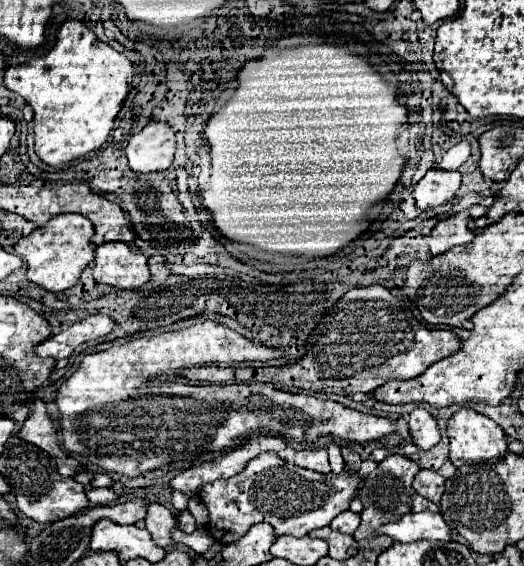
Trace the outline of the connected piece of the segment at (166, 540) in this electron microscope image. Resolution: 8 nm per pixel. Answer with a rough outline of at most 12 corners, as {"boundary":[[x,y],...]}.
{"boundary":[[160,503],[148,507],[152,541],[170,549],[176,517]]}

